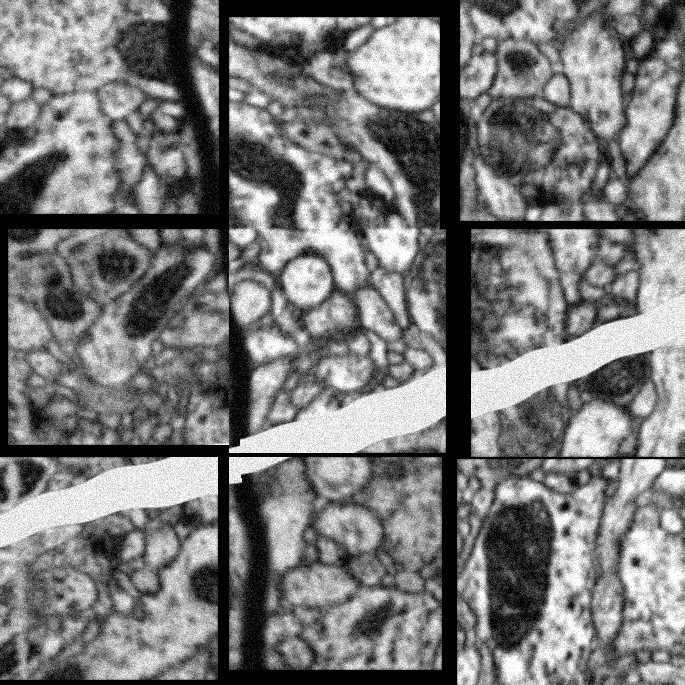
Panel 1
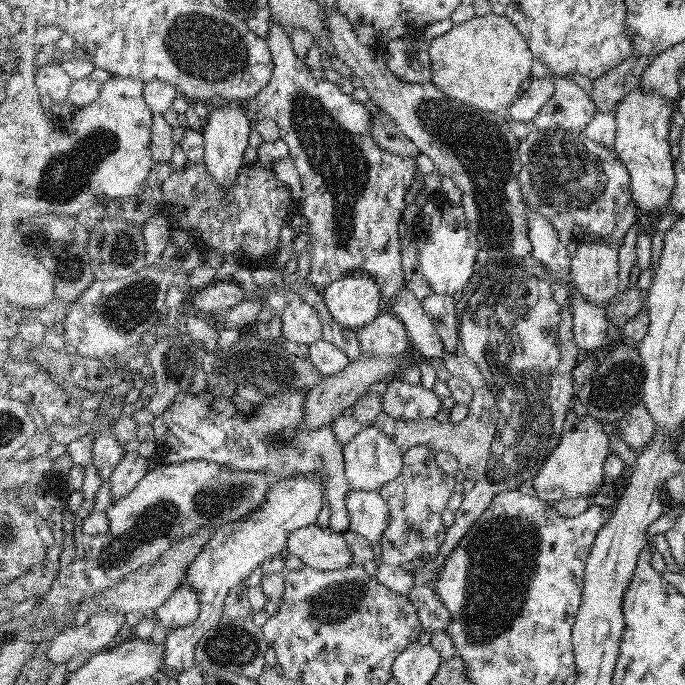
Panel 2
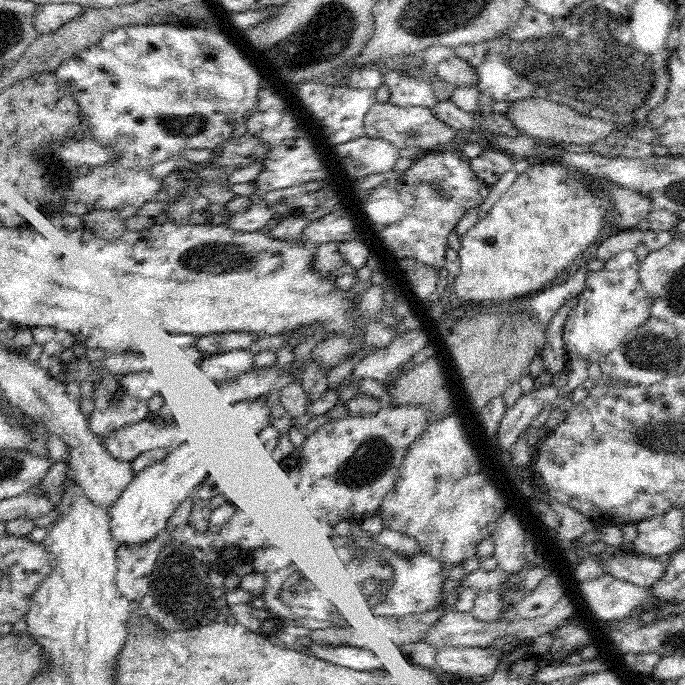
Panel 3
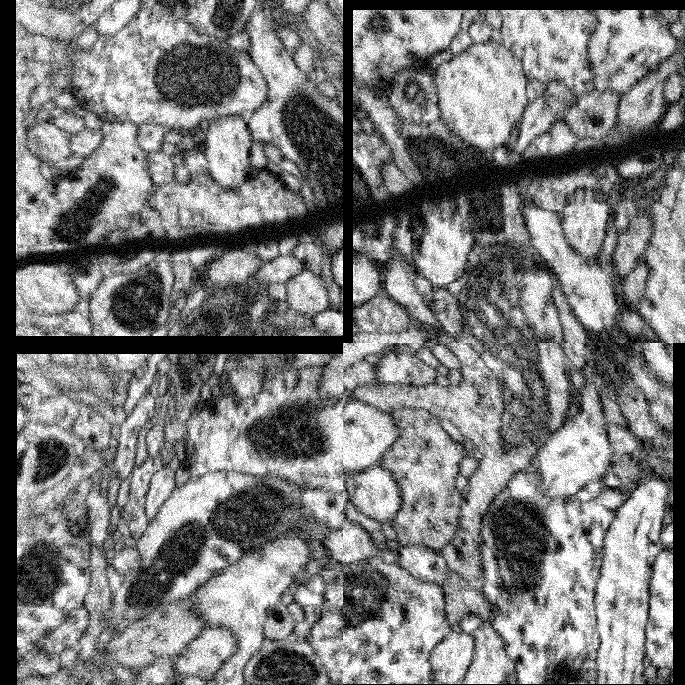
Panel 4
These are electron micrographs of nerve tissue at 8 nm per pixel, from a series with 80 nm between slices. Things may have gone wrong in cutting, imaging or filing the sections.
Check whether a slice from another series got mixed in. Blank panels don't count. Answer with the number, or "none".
3

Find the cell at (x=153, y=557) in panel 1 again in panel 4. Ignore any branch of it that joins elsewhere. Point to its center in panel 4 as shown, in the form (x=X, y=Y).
(x=163, y=484)

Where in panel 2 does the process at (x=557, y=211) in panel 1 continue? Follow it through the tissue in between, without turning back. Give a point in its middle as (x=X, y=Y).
(x=595, y=270)

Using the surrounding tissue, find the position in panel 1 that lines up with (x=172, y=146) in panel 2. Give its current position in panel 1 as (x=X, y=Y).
(x=138, y=151)

